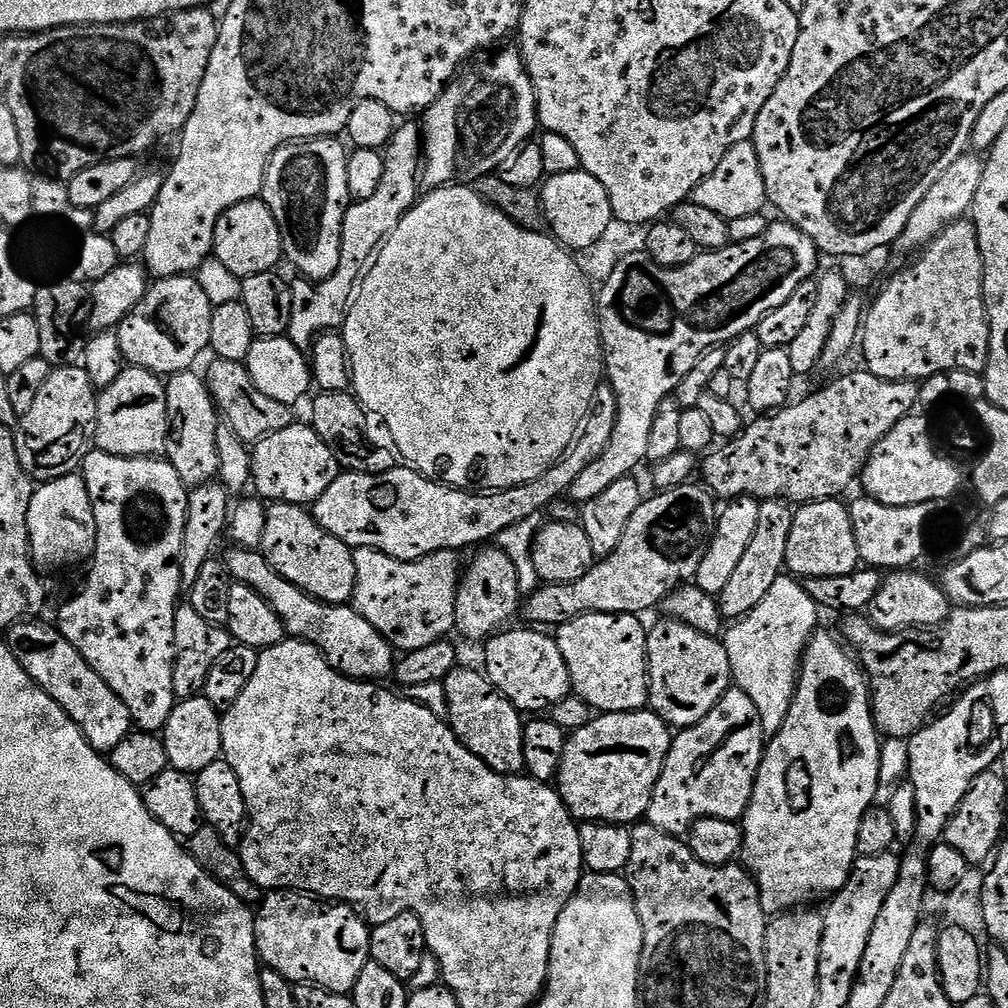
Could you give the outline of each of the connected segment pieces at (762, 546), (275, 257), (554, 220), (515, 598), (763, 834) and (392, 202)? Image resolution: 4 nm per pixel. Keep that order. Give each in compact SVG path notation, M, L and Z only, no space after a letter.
M762 500L758 510L758 527L754 529L754 538L750 538L750 546L746 546L746 554L738 562L734 574L726 590L722 590L718 597L720 612L725 621L735 622L742 619L766 594L770 594L770 586L778 582L778 578L785 571L786 541L790 539L790 526L794 526L796 508L787 500Z
M260 198L238 202L238 206L230 206L230 210L218 218L212 250L218 262L222 262L226 269L241 278L271 272L279 260L285 259L278 222Z
M586 171L571 172L548 176L539 189L539 207L544 208L544 216L548 219L551 235L555 236L565 248L579 254L586 246L594 246L602 234L606 234L606 226L614 219L610 198L602 182Z
M484 546L472 561L467 561L460 578L460 589L456 595L455 631L468 640L487 641L505 627L512 615L522 608L522 593L518 582L518 570L514 562L499 546Z
M817 630L808 641L790 714L786 714L782 730L767 741L754 782L754 794L744 812L742 860L760 887L762 906L769 914L811 905L808 903L815 896L828 898L843 888L858 859L856 847L862 814L876 803L882 737L872 717L868 678L845 641L837 633L836 636Z
M401 123L397 127L396 132L392 135L392 141L388 143L388 147L383 149L384 153L384 165L386 166L386 174L382 174L382 186L378 186L378 190L373 194L371 198L359 202L349 203L346 214L344 215L344 221L342 222L342 250L340 251L340 261L338 262L338 270L334 270L334 274L330 278L321 280L319 282L313 282L307 278L296 278L291 281L292 285L292 305L290 306L290 326L287 330L287 338L290 342L294 342L294 346L308 350L311 349L312 343L323 334L323 332L334 332L343 329L344 320L348 316L348 310L352 307L352 301L354 299L354 293L357 291L358 285L365 272L368 271L375 255L384 247L384 241L387 240L389 234L396 229L396 223L400 221L407 213L409 208L416 203L418 196L416 192L416 180L418 184L418 177L422 172L422 132L419 127L416 128L412 124Z

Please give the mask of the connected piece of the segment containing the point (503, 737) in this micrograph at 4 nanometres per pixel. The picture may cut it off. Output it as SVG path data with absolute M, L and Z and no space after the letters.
M457 666L442 683L448 703L446 719L462 746L499 776L521 775L525 771L522 713L489 682L483 671Z

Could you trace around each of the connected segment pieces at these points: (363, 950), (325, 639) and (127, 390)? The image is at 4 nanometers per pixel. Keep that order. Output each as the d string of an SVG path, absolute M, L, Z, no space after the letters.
M272 890L263 897L262 903L255 909L256 918L256 954L257 957L267 967L278 970L278 974L291 980L293 985L297 984L317 984L320 988L325 988L331 992L343 992L351 994L354 986L358 982L358 974L362 974L362 966L366 966L372 958L372 928L363 915L355 907L349 906L343 902L329 902L314 896L309 896L302 892L289 892L287 890Z
M228 546L222 553L226 570L232 575L237 584L250 586L258 594L266 598L276 614L282 618L284 631L291 639L301 640L314 646L326 658L326 662L335 672L348 676L352 680L365 682L384 682L396 671L398 659L397 649L393 648L390 641L362 614L348 604L327 604L294 586L294 582L286 582L270 562L266 562L263 552L255 548L241 548Z
M126 366L96 397L95 447L122 458L164 456L168 441L165 381L145 368Z

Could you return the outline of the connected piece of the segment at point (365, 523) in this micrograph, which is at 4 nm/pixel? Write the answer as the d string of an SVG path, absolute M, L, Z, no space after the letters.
M602 382L598 390L594 390L588 416L564 459L550 466L550 470L534 482L485 494L430 480L411 466L397 466L382 474L344 470L330 482L326 494L311 505L310 511L322 530L334 534L334 538L346 542L354 550L376 548L396 560L421 560L435 552L465 550L471 544L484 546L495 541L502 530L510 530L510 526L522 522L522 518L544 512L547 504L554 503L559 496L567 497L570 486L574 486L574 478L581 476L590 462L598 462L606 446L610 446L617 418L616 392L611 384Z

